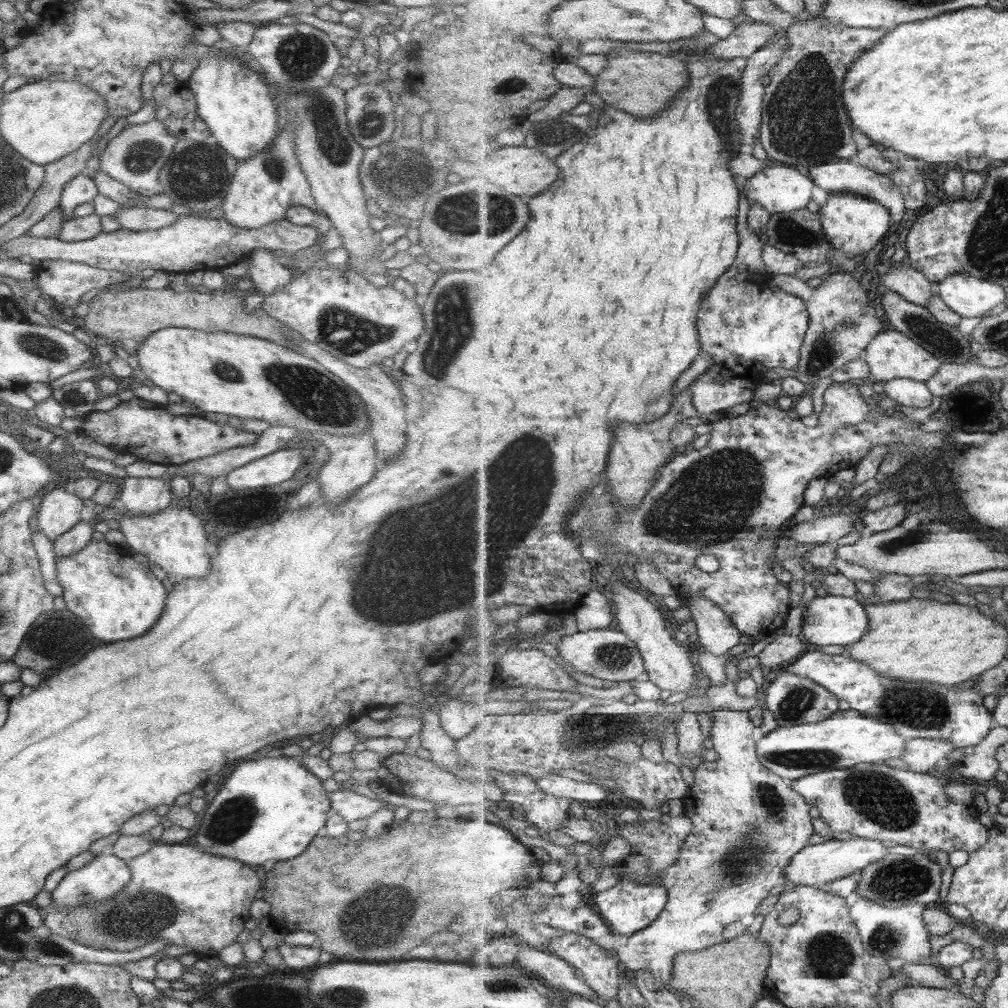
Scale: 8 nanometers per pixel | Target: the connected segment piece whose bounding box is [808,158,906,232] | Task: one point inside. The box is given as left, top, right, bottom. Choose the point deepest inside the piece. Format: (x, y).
(839, 175)

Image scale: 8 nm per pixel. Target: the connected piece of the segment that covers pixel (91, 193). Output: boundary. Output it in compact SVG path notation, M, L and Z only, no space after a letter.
M79 173L70 178L60 192L58 207L63 208L63 218L68 220L71 211L80 204L91 203L98 193L94 180L85 173Z

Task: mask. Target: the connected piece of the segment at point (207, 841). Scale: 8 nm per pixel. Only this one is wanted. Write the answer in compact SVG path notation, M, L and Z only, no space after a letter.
M273 754L271 758L241 762L233 770L233 774L225 780L215 798L207 804L203 815L199 816L193 840L203 853L229 857L251 868L268 866L293 859L304 852L317 831L326 823L329 811L328 794L324 791L322 782L309 773L298 758Z

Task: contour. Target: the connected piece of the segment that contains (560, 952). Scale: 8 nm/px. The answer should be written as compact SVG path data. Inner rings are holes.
M563 932L560 937L551 938L547 942L549 942L547 950L555 952L559 958L578 968L580 974L585 977L585 982L603 1000L618 998L622 973L625 970L619 965L617 957L613 959L603 952L603 948L597 941Z

